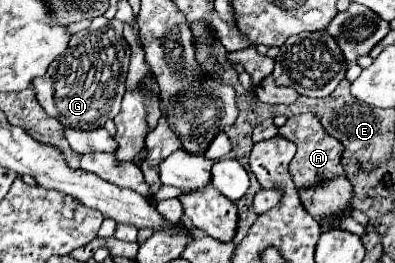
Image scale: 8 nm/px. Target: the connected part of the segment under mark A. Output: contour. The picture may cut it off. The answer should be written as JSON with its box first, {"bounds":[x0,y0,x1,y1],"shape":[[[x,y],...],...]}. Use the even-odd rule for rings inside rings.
{"bounds":[278,113,344,189],"shape":[[[314,113],[290,117],[286,121],[286,125],[278,129],[278,133],[282,137],[294,141],[298,147],[294,159],[290,161],[290,175],[298,189],[308,189],[308,187],[320,185],[322,181],[332,181],[334,177],[344,175],[344,167],[340,163],[342,143],[336,137],[330,137],[330,133],[326,133],[326,129],[322,129],[322,123],[318,121],[318,117],[314,117]]]}

